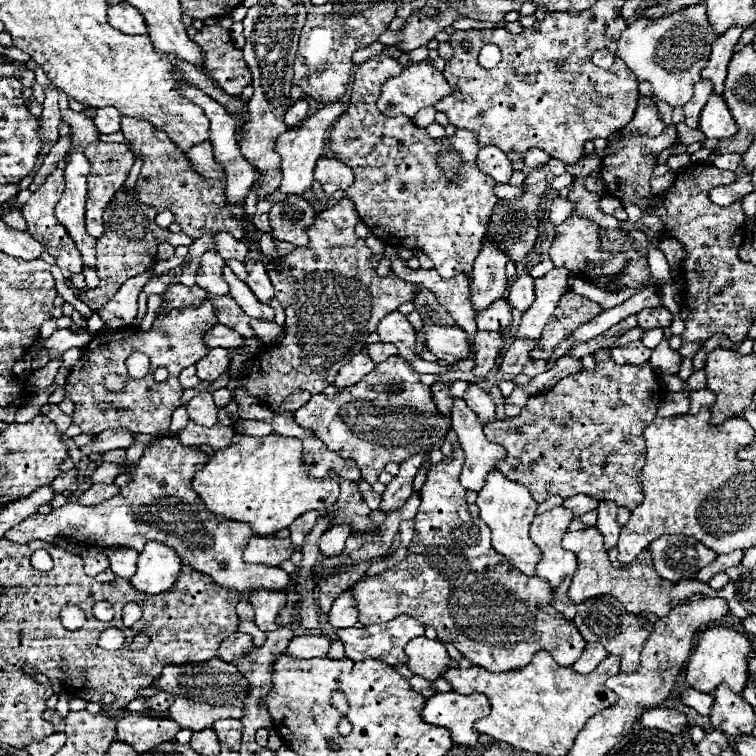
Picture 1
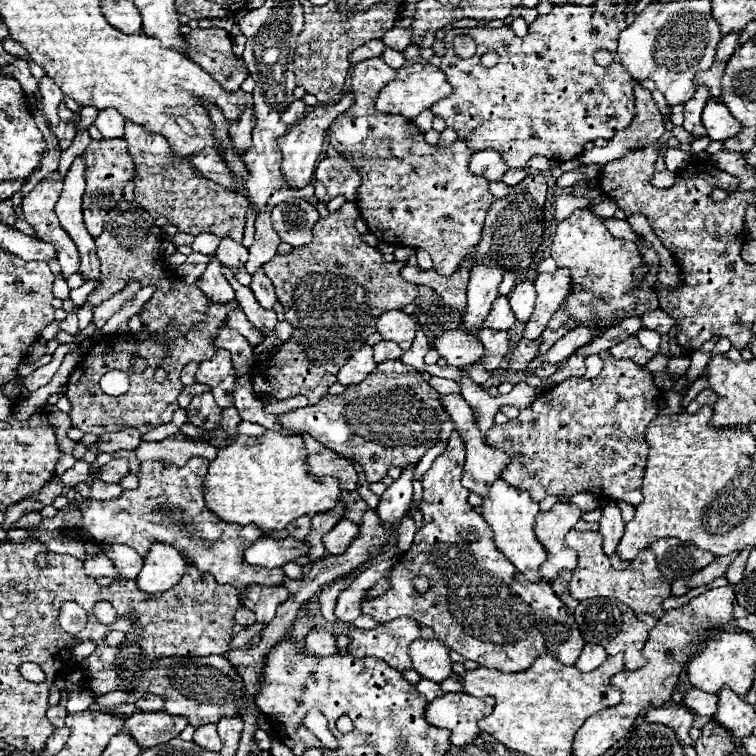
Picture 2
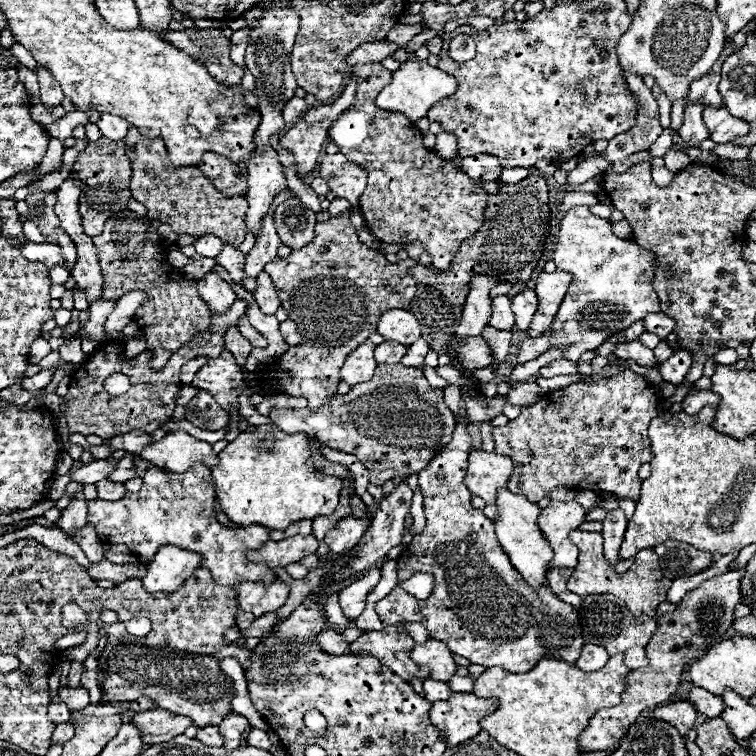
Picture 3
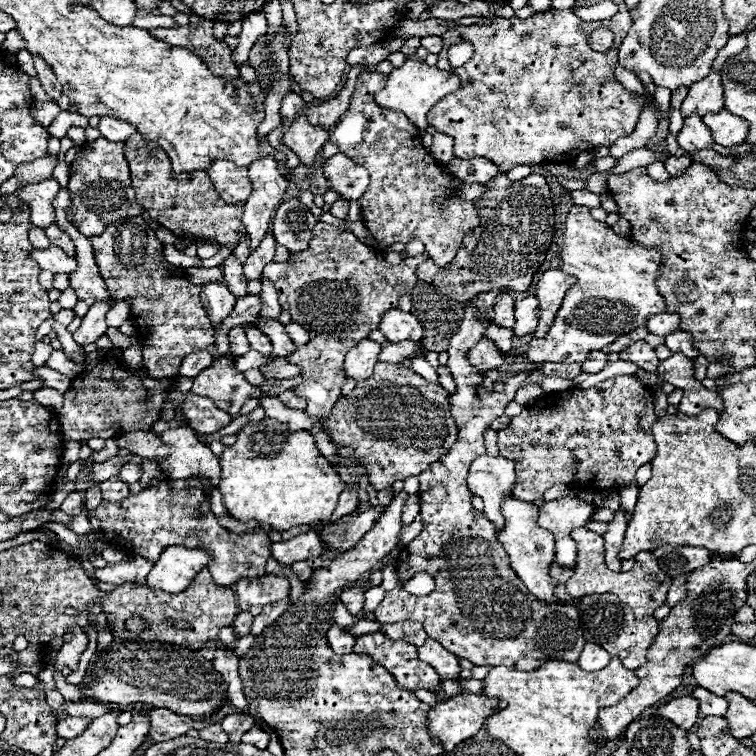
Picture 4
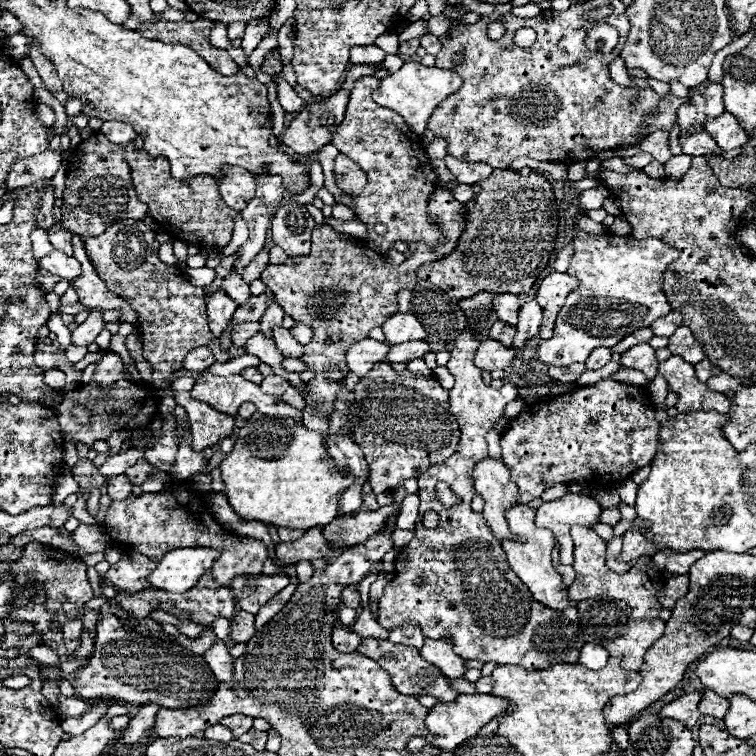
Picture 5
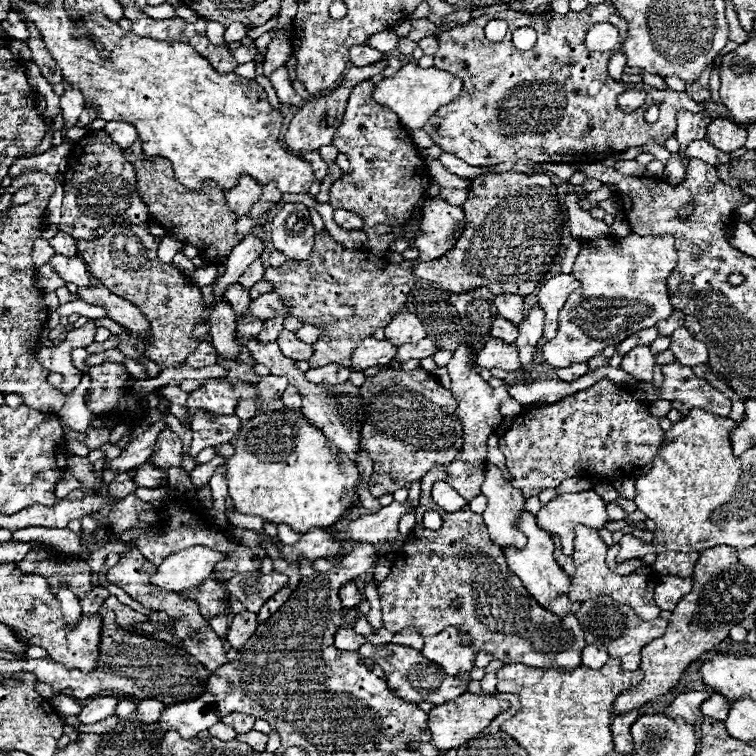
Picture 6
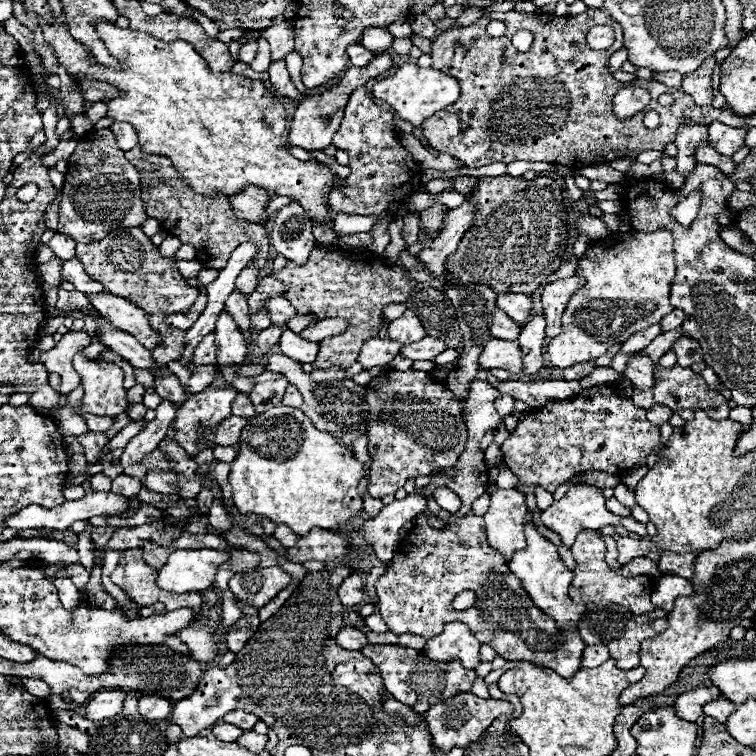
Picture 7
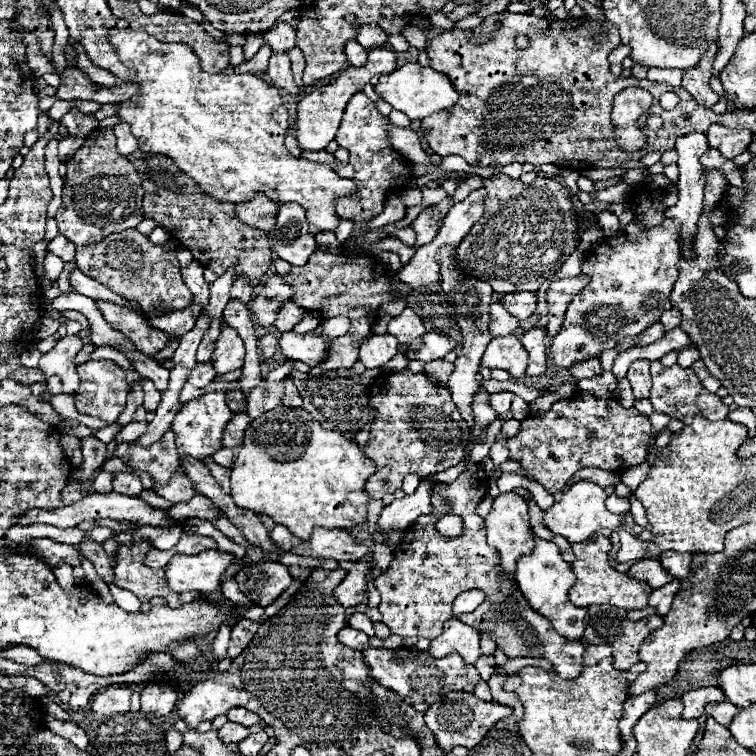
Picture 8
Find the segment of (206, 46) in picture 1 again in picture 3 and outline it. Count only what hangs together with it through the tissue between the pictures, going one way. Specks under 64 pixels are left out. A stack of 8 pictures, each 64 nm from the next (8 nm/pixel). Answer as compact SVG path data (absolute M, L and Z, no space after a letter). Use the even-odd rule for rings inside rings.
M184 28L182 32L178 32L178 30L168 32L168 34L166 34L166 40L168 40L172 46L184 50L188 56L192 56L194 60L198 60L200 64L204 64L204 66L208 68L208 72L210 72L216 80L220 80L222 84L226 84L226 86L236 86L236 84L240 84L240 80L242 80L242 76L244 76L244 68L238 66L238 64L234 64L234 62L230 60L230 40L224 36L222 30L218 30L218 28L206 28L206 30L200 30L200 28Z

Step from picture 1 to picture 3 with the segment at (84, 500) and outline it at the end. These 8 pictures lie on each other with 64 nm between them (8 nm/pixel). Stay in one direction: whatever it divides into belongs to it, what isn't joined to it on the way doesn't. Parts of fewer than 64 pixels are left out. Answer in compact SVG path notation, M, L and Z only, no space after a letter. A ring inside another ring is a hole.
M100 480L94 486L96 486L96 492L98 492L100 500L120 500L126 494L126 488L120 482Z

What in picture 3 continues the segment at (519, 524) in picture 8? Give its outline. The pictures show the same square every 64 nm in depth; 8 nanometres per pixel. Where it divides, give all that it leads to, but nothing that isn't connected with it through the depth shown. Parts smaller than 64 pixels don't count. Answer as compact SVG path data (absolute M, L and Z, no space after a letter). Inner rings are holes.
M474 448L468 456L468 472L464 476L464 484L472 494L486 500L486 508L482 512L488 518L496 516L496 488L506 486L512 468L512 460L502 454Z

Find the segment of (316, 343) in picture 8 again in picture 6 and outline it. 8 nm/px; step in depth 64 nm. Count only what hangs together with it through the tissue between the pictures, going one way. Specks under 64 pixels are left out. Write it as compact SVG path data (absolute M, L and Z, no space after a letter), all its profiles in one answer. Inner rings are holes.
M282 330L278 336L278 346L284 352L284 356L292 358L292 360L308 360L308 356L312 354L312 344L304 344L296 338L294 332L290 330Z

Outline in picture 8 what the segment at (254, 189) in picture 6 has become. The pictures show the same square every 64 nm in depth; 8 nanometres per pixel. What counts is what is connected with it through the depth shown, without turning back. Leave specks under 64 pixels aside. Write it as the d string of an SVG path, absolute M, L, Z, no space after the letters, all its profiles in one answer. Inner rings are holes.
M256 192L252 200L236 204L236 216L242 222L246 222L254 228L260 228L264 232L274 228L276 212L278 212L278 206L264 192Z

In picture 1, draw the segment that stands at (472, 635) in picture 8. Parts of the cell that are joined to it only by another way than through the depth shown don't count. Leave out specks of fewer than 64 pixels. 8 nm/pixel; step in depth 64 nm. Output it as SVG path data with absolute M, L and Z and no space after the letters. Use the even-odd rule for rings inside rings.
M426 636L412 638L404 648L408 662L406 666L426 680L440 678L440 672L448 668L450 656L446 654L446 648L438 640L430 640Z

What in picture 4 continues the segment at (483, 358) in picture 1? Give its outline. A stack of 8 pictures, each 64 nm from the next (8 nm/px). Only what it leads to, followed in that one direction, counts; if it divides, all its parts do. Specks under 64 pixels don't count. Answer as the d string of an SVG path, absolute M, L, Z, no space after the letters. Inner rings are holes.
M492 324L492 326L486 328L484 336L486 336L488 340L492 340L492 342L498 346L500 352L504 352L504 354L510 352L510 348L512 348L512 330L510 330L510 328L496 328L496 326Z

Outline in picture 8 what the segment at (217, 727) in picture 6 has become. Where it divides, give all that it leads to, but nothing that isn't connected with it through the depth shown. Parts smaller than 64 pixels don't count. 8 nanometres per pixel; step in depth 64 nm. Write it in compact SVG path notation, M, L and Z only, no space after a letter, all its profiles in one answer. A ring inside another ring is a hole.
M226 722L220 730L218 730L218 738L224 742L224 744L230 744L230 742L240 742L244 740L248 734L254 734L264 730L262 723L252 726L252 728L244 728L240 724L234 724L234 722Z

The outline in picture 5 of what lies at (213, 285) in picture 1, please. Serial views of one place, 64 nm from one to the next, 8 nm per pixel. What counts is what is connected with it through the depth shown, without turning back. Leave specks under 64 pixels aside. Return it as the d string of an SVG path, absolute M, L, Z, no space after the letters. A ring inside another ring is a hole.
M214 290L206 294L204 300L206 300L206 310L208 310L210 330L214 332L216 338L220 338L220 332L226 330L226 324L232 318L232 312L236 310L236 302L224 290Z

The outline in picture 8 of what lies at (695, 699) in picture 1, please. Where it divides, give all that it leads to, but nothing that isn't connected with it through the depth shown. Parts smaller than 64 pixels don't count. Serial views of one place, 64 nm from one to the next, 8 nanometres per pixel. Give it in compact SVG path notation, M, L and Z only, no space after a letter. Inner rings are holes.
M720 702L720 704L708 704L704 708L704 712L708 716L712 716L716 722L720 722L722 726L728 726L732 722L732 716L736 716L736 712L740 712L740 708L730 702Z

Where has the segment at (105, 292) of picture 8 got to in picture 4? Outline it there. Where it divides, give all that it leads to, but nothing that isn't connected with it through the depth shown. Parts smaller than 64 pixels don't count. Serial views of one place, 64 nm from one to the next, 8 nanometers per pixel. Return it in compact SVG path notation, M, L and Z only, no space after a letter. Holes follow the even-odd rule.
M50 246L46 250L36 250L32 248L30 250L30 258L36 260L40 264L42 270L50 270L50 272L66 272L66 274L72 274L76 270L76 260L66 256L64 250L56 248L56 246Z

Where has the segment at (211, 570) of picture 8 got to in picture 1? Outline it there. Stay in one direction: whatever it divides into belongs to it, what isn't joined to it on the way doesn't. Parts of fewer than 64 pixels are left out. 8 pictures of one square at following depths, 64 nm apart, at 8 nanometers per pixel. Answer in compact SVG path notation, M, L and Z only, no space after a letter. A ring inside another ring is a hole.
M146 542L144 552L138 554L138 568L130 582L144 594L158 594L172 588L180 570L182 562L172 548L160 542Z

